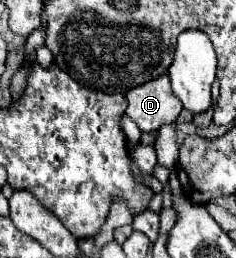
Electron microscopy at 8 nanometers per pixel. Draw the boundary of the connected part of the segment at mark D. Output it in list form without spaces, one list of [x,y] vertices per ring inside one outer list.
[[[161,75],[127,93],[127,115],[137,123],[141,131],[155,133],[157,127],[173,123],[181,113],[181,101],[173,95],[169,77]]]

